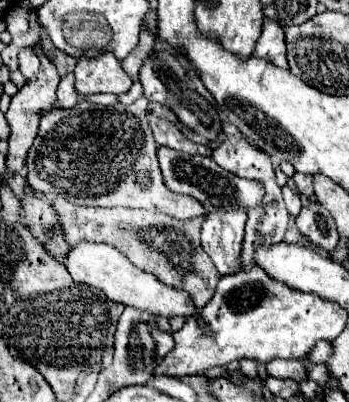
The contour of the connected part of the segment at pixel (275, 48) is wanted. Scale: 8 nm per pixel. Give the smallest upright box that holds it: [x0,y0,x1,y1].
[255,19,287,69]

